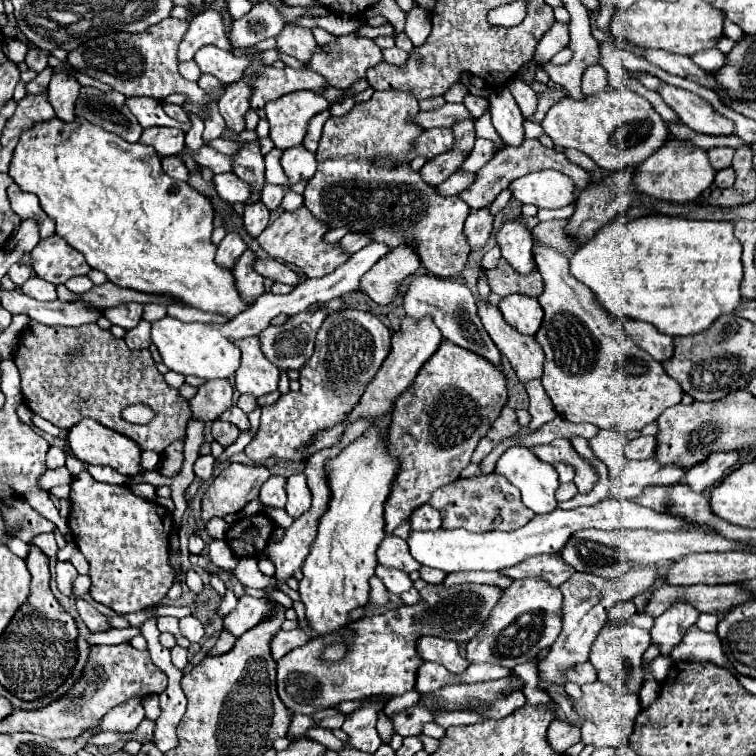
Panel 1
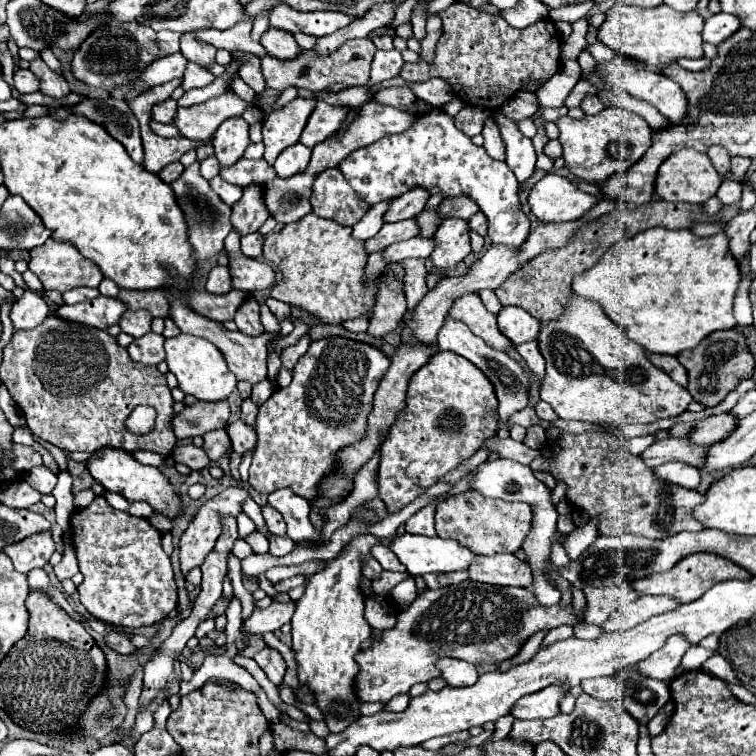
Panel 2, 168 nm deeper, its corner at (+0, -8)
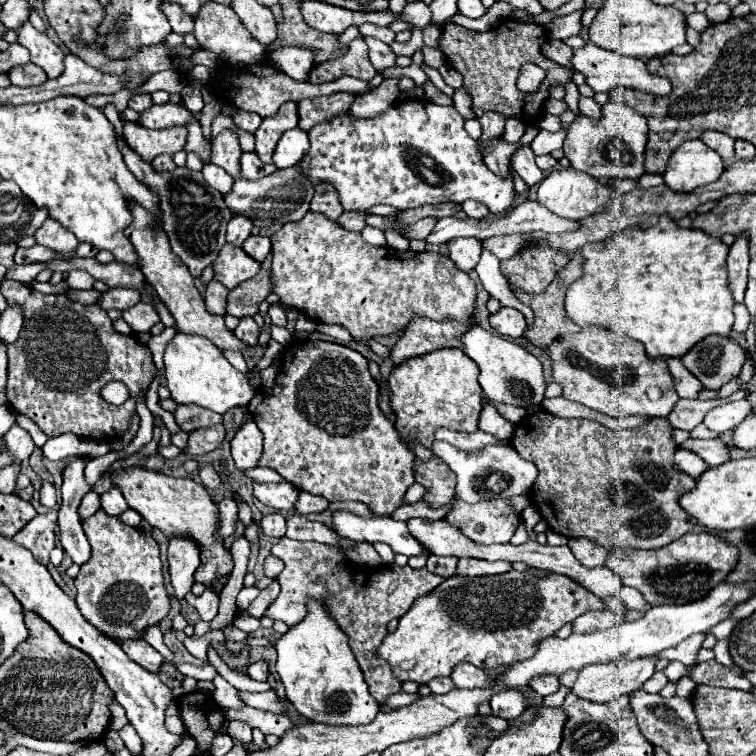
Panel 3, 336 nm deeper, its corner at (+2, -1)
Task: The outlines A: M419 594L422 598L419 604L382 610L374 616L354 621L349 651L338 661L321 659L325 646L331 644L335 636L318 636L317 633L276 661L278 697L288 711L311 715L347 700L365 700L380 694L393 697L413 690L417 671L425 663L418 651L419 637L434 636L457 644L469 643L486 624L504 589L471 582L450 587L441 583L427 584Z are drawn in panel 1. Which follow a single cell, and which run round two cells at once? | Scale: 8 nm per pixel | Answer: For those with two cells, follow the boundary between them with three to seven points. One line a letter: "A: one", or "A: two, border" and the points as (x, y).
A: one

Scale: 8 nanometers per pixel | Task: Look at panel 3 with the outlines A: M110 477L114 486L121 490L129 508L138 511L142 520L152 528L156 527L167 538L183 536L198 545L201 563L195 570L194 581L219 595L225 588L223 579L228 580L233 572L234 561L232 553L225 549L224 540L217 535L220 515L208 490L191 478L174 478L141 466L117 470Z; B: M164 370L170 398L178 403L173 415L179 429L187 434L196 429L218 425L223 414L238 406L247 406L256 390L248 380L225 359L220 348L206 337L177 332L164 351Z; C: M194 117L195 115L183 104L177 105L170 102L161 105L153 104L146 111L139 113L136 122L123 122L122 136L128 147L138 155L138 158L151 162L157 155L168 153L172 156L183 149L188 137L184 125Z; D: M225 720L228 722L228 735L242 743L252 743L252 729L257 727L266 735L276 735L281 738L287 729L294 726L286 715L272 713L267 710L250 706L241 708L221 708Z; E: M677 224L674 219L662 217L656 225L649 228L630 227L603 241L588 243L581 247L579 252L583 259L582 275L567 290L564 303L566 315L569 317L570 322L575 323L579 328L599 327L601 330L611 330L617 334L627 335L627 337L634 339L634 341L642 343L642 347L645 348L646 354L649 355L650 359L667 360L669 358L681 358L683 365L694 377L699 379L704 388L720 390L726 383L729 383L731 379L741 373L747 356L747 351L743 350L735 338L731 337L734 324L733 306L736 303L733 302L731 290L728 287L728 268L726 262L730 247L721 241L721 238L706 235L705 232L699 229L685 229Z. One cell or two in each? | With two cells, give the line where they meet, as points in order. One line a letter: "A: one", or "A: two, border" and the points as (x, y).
A: one
B: two, border (178, 405), (197, 404), (214, 410), (222, 416)
C: two, border (136, 123), (154, 129), (176, 125), (183, 126)
D: two, border (229, 721), (236, 718), (246, 722), (252, 728)
E: two, border (730, 337), (712, 334), (699, 341), (681, 358)

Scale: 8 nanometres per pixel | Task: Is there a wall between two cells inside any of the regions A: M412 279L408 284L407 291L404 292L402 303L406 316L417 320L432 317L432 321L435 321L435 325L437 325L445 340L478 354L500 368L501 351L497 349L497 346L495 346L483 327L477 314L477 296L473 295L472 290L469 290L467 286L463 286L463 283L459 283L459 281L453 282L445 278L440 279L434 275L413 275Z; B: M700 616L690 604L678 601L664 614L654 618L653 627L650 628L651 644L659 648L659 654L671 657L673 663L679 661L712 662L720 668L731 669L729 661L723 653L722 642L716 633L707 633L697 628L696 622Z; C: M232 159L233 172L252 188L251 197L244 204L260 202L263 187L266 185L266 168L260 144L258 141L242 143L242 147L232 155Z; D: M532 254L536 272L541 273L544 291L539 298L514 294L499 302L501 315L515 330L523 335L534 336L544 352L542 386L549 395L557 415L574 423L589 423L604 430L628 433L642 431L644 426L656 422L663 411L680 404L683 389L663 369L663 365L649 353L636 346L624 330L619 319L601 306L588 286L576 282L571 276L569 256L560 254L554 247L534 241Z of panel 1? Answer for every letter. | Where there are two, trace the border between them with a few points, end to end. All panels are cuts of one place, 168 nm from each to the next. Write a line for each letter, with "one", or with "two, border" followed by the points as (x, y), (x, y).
A: one
B: two, border (695, 625), (683, 635), (671, 651), (671, 656)
C: one
D: two, border (538, 299), (537, 301), (543, 315), (534, 335)

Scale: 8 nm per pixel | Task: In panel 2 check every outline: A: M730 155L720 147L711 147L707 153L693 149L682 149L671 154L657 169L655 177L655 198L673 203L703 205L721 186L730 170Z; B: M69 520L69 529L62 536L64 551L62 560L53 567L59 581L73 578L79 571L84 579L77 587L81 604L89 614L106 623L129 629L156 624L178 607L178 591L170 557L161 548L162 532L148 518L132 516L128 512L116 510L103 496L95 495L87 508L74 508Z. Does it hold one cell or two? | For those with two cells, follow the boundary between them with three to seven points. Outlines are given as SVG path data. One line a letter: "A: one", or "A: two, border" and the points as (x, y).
A: two, border (707, 153), (706, 156), (721, 179)
B: two, border (68, 531), (68, 539), (75, 552), (79, 570)

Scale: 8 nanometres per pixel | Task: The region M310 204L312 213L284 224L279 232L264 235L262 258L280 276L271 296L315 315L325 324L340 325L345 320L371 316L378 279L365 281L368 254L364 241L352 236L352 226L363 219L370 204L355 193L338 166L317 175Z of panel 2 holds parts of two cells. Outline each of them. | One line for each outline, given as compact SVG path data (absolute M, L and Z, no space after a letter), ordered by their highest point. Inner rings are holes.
M338 166L320 172L315 178L310 196L312 213L319 218L352 227L363 219L370 204L355 193Z
M313 213L284 225L279 232L264 235L262 245L262 258L280 276L278 284L271 289L271 296L315 315L321 323L325 324L340 325L345 320L350 321L364 315L371 316L378 279L365 281L364 268L368 254L364 249L364 241L353 238L352 227L340 226L334 221L319 218Z

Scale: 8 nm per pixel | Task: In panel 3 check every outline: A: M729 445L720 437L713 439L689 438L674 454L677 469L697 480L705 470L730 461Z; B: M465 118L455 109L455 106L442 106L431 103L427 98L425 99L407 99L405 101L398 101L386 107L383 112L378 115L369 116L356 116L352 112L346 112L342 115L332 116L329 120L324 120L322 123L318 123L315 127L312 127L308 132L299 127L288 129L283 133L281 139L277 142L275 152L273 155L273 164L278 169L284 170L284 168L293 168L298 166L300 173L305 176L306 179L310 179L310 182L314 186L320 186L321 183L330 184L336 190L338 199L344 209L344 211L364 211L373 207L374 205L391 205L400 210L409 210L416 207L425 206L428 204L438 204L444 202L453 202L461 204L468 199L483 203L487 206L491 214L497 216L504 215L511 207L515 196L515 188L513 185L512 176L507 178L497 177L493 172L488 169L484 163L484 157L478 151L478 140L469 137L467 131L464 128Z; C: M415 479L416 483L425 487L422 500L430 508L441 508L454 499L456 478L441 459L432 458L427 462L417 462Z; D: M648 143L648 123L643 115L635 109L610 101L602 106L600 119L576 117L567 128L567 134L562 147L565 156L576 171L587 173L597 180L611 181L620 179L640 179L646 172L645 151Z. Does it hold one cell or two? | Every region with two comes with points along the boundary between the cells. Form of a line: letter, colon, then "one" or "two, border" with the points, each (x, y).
A: two, border (682, 446), (693, 450), (709, 467)
B: two, border (308, 132), (309, 148), (298, 165)
C: one
D: one

